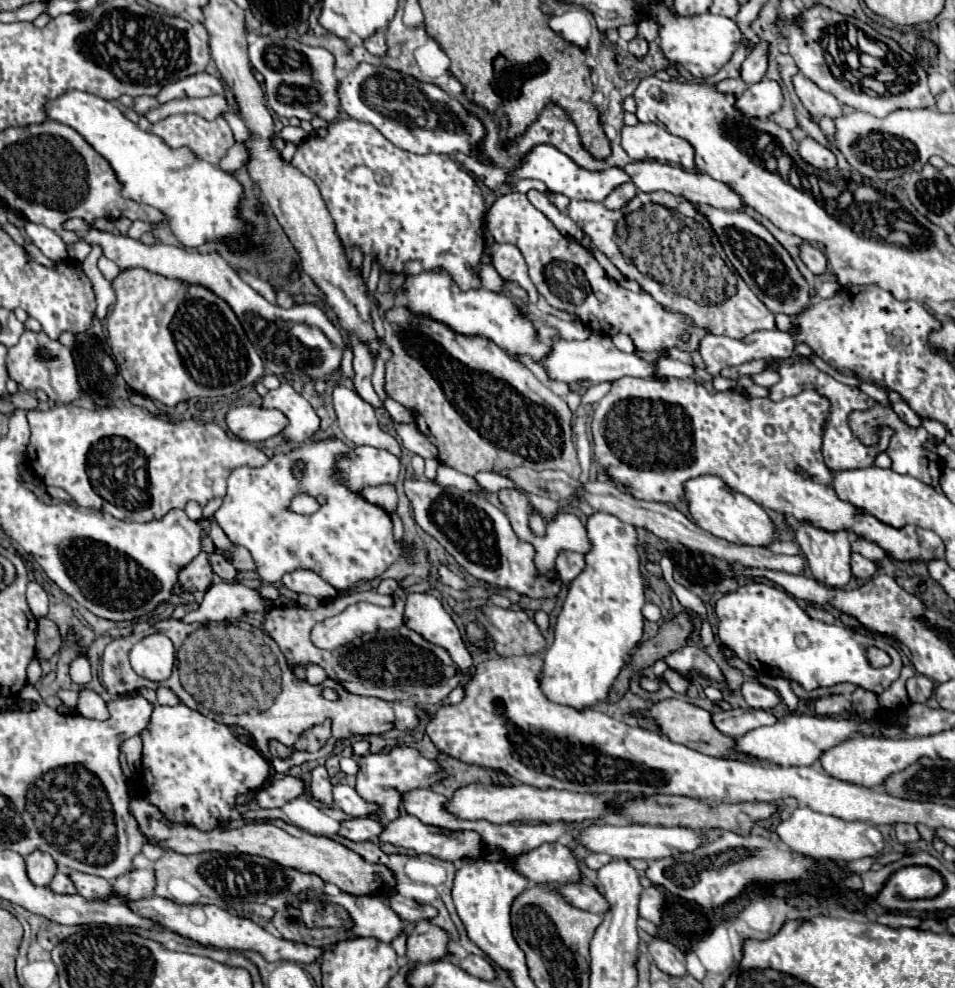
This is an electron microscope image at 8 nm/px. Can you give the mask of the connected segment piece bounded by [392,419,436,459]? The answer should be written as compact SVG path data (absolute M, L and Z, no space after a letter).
M392 419L392 427L396 431L396 437L400 439L402 447L406 447L408 451L420 455L420 457L430 457L436 459L436 447L418 431L416 423L398 423Z

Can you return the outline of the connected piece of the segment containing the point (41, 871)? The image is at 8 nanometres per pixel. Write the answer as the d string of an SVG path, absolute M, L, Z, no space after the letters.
M34 851L26 857L26 873L34 885L46 887L46 885L50 885L52 877L56 873L56 863L52 861L50 853Z

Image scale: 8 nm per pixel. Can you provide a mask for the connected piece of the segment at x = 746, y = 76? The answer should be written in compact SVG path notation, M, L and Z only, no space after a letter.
M760 41L758 45L754 45L746 57L746 61L742 63L742 79L748 81L748 85L762 81L766 77L766 69L768 69L768 43Z

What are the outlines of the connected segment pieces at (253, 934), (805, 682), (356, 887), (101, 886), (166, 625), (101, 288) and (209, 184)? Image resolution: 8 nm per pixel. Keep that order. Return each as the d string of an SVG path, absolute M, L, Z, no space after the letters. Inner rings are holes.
M146 897L140 901L132 901L128 905L130 909L136 909L142 917L152 917L152 921L160 921L164 929L170 929L182 937L188 937L192 941L198 941L202 945L212 945L218 949L236 949L236 951L256 951L260 953L266 961L294 961L294 963L314 963L318 957L322 957L324 949L320 947L310 947L310 945L300 945L286 941L278 937L276 933L256 925L250 919L232 915L226 909L220 909L216 905L180 905L170 899L162 897Z
M746 583L742 587L738 587L738 591L726 593L716 603L716 615L720 619L718 639L738 659L746 661L750 667L754 667L756 671L766 673L770 677L792 679L792 681L800 683L806 691L812 691L818 687L832 687L838 683L854 683L866 691L880 695L884 689L890 687L892 681L898 679L900 669L902 669L900 653L892 645L888 645L883 636L879 634L862 635L862 633L856 633L841 623L826 625L822 621L816 621L816 619L806 615L806 611L796 603L796 599L792 595L788 595L786 591L782 591L778 587L766 585L766 583ZM868 645L876 645L876 647L884 649L892 657L892 663L888 667L882 667L882 669L870 667L870 663L864 655L864 649Z
M134 799L130 805L132 813L150 813L150 827L146 829L146 839L154 845L168 847L178 853L204 853L204 851L222 851L222 853L250 853L260 855L266 859L272 859L280 863L282 867L294 867L302 873L314 873L320 879L338 885L346 893L360 893L360 895L376 895L376 889L380 885L394 885L394 877L384 865L372 865L366 863L362 857L356 857L350 849L344 849L344 845L336 843L328 837L318 837L312 833L306 833L294 825L286 823L272 823L272 821L252 821L244 823L242 827L226 827L218 825L212 831L200 831L194 825L178 825L170 823L164 813L148 803L146 799Z
M70 871L68 877L72 879L78 895L82 895L84 899L96 899L100 897L100 893L108 893L108 885L110 881L104 881L100 877L92 877L80 871Z
M164 619L154 625L154 631L168 635L172 639L174 647L180 647L184 643L184 639L194 631L194 625L186 625L178 619Z
M94 245L90 255L82 261L82 265L84 265L82 269L84 269L86 277L92 281L92 289L94 289L94 295L96 295L96 315L100 319L104 319L108 307L116 301L116 293L112 289L112 283L106 281L104 275L100 273L100 269L96 267L96 261L98 261L100 255L102 255L102 247Z
M66 91L62 93L58 99L48 101L44 105L44 111L48 115L48 119L64 123L72 129L76 129L114 169L116 179L120 181L122 189L120 193L128 199L134 199L138 203L146 203L156 207L160 213L164 213L168 217L168 225L172 229L172 233L176 235L176 239L186 247L186 249L196 249L200 245L204 245L206 241L230 241L230 249L234 253L240 251L250 251L254 249L254 243L250 241L252 235L252 225L248 225L246 221L242 221L238 205L244 197L244 189L240 185L240 181L228 173L222 171L216 165L210 165L208 161L198 159L194 153L190 153L188 147L178 147L172 149L170 145L166 145L164 139L160 139L158 135L150 133L150 131L142 131L136 123L132 123L112 101L106 101L102 97L96 97L92 93L82 93L82 91Z

